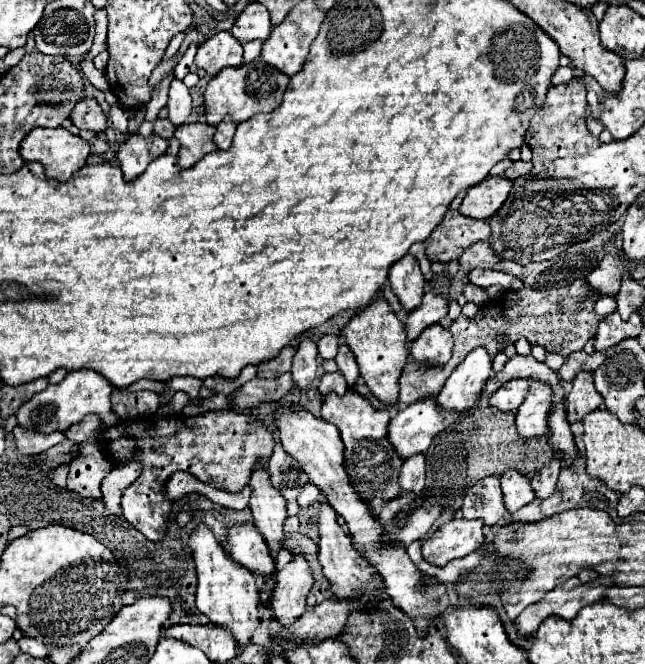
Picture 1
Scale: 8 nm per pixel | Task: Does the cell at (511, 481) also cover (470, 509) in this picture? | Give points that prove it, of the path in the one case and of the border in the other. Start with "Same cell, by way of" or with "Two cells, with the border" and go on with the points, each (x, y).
Two cells, with the border (500, 477), (503, 502), (507, 514)

